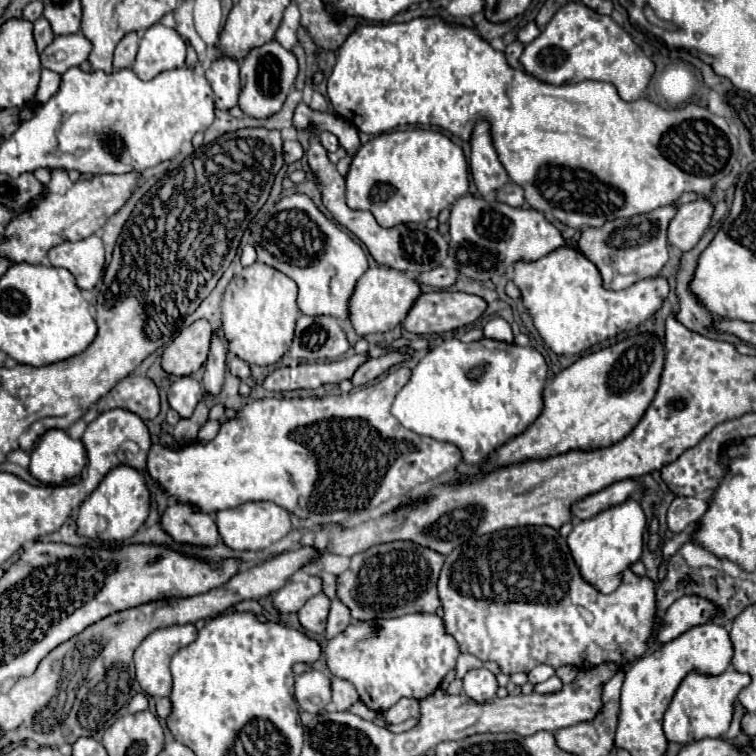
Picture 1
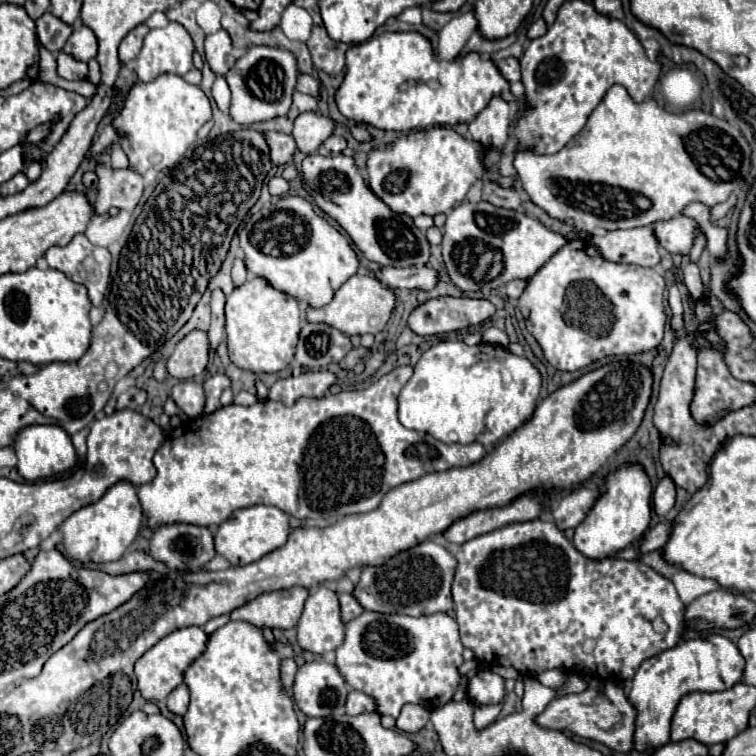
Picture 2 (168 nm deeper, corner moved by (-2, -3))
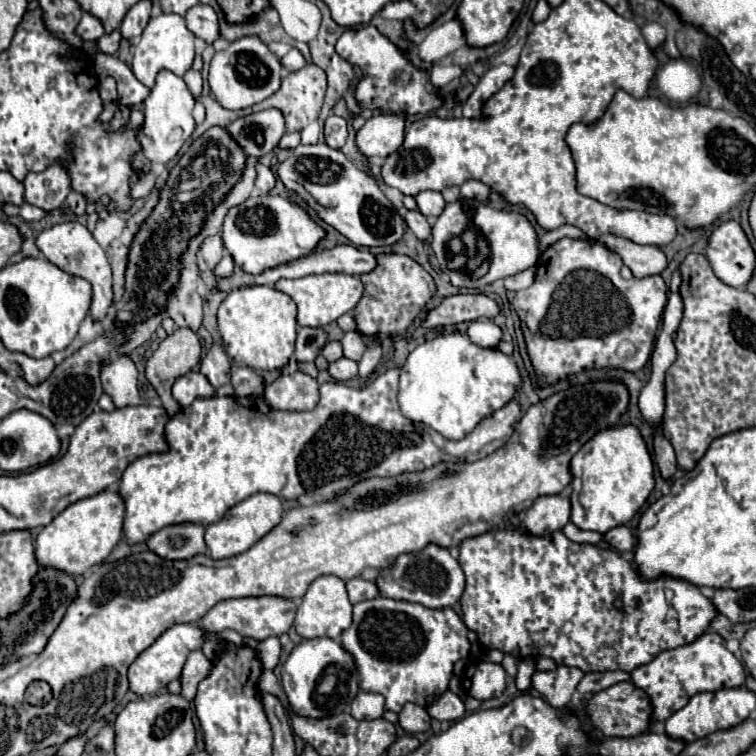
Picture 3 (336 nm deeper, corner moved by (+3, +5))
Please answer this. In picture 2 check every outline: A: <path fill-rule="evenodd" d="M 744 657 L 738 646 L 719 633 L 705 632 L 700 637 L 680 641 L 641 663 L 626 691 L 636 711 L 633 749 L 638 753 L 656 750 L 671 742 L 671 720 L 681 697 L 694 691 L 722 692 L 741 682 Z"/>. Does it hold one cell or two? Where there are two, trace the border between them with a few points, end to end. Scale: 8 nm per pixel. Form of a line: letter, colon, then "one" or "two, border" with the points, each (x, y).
A: one

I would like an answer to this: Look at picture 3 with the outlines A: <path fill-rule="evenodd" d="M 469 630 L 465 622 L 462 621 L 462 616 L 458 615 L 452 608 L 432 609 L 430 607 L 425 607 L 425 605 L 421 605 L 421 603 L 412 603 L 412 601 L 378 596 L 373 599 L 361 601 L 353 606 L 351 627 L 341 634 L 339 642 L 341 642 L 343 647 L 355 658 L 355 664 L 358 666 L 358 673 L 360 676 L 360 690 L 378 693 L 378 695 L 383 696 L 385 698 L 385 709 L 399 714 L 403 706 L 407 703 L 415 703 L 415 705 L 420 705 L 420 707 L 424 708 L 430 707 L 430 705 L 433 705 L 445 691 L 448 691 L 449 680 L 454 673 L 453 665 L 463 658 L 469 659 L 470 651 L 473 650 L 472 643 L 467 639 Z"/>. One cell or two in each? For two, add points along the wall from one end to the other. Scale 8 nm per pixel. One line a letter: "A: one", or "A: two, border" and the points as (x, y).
A: one

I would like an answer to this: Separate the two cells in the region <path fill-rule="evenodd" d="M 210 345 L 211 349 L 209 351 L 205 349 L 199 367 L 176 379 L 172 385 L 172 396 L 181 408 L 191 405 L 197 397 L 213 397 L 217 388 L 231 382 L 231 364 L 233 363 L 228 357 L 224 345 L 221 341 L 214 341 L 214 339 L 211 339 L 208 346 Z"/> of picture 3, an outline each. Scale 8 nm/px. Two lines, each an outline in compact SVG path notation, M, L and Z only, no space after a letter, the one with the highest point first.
M211 339L208 346L210 345L211 349L209 351L205 349L198 369L209 379L213 388L217 389L231 382L231 364L233 363L221 341Z
M200 369L191 370L172 385L172 396L181 408L188 407L197 397L213 397L216 389Z

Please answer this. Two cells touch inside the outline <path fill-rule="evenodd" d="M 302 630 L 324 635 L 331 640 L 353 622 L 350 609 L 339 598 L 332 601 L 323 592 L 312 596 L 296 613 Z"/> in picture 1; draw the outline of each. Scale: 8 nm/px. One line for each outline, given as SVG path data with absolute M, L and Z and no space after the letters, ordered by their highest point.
M323 592L312 596L296 613L302 630L323 635L326 631L327 618L330 613L331 601Z
M334 598L331 601L330 613L327 618L326 631L323 634L327 640L331 640L342 631L346 630L346 627L353 622L350 609L339 598Z

